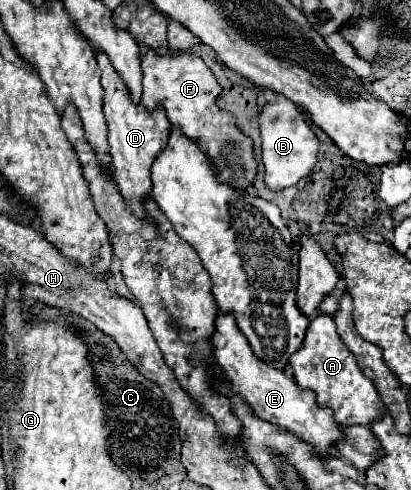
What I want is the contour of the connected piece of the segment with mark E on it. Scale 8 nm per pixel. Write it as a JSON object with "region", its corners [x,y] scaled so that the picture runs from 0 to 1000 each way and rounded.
{"region":[[[540,637],[530,641],[530,661],[521,669],[521,686],[511,690],[511,702],[521,702],[526,743],[540,751],[545,767],[564,780],[569,796],[613,829],[623,849],[667,861],[701,882],[715,882],[725,894],[745,898],[749,906],[764,906],[764,918],[774,927],[798,931],[798,914],[832,890],[827,869],[813,861],[803,833],[774,833],[769,804],[759,796],[735,796],[691,759],[676,759],[672,751],[637,743],[637,735],[628,735],[618,718],[608,718],[608,702],[599,702],[599,686],[579,678],[579,665],[569,661],[569,645],[540,645]]]}

